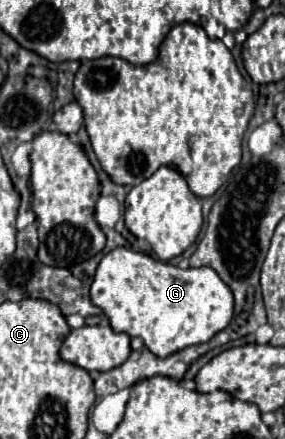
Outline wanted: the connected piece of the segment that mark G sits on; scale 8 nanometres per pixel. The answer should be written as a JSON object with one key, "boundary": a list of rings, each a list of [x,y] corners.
{"boundary":[[[114,248],[100,260],[90,288],[90,296],[92,302],[104,310],[114,332],[124,332],[128,336],[144,338],[146,348],[160,358],[166,358],[192,344],[208,342],[216,332],[224,330],[230,324],[234,314],[232,290],[222,282],[218,272],[212,270],[210,266],[182,270],[174,264],[154,260],[152,256],[130,248]]]}

